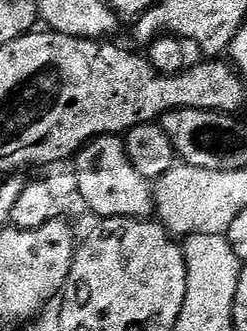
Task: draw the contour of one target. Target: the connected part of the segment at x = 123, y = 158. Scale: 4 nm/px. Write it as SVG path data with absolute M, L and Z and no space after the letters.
M122 136L94 137L79 150L73 164L79 176L79 193L84 203L96 213L96 218L147 219L156 212L152 182L133 167Z

